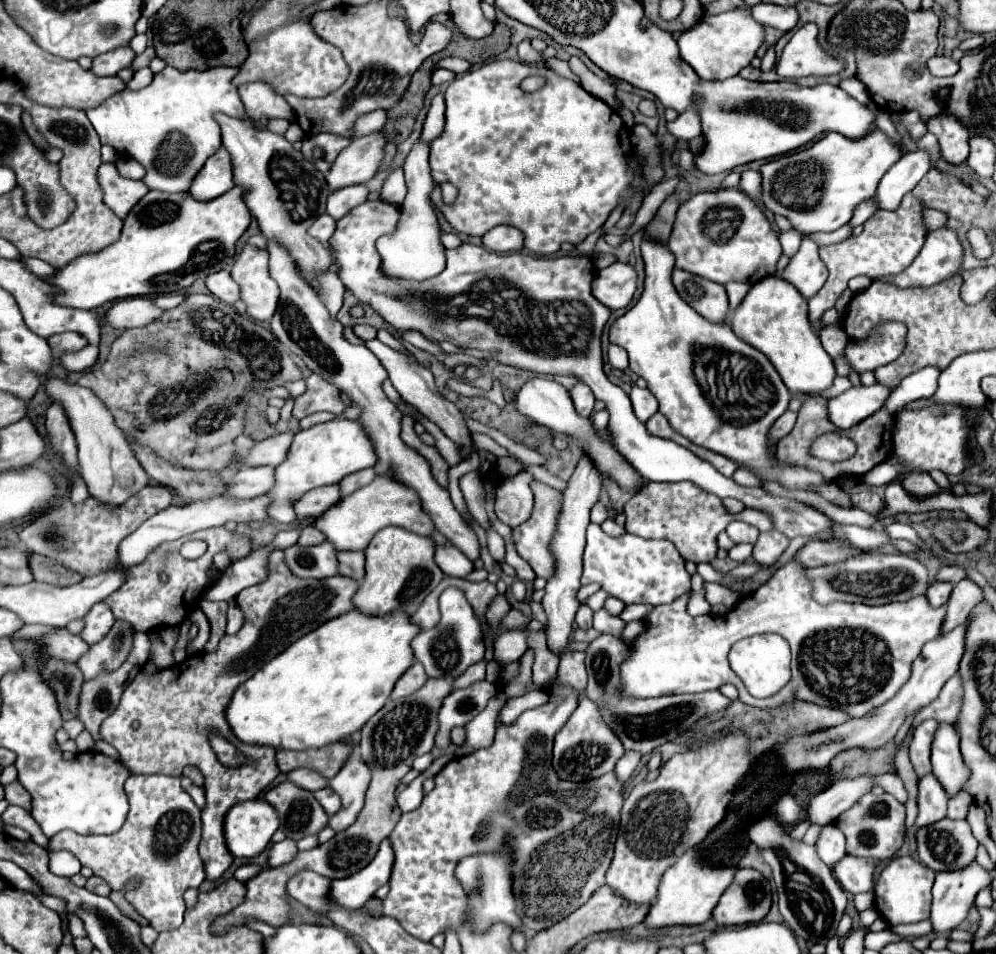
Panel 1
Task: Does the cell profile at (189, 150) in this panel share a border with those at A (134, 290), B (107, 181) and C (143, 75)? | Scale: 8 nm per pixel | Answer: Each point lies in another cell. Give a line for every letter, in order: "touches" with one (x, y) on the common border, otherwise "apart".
A: touches (168, 191)
B: touches (145, 184)
C: touches (142, 87)

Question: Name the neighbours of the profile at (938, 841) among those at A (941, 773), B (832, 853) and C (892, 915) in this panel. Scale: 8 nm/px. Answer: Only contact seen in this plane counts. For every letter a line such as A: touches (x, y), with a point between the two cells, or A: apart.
A: apart
B: apart
C: touches (923, 863)

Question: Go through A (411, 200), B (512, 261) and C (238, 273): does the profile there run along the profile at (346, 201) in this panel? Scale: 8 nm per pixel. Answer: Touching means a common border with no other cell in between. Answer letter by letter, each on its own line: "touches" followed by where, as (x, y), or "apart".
A: apart
B: touches (351, 209)
C: apart

